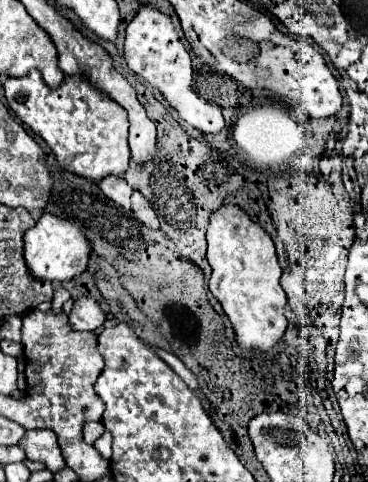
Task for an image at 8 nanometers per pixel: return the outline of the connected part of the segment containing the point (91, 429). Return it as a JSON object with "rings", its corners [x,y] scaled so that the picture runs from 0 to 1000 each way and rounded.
{"rings":[[[250,873],[250,878],[228,882],[228,911],[234,911],[239,919],[255,919],[277,898],[283,898],[283,882],[266,878],[266,873]]]}

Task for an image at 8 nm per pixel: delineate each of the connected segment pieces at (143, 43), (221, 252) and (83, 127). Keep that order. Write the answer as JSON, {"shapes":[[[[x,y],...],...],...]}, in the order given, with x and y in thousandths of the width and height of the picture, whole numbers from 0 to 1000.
{"shapes":[[[[413,10],[380,15],[370,35],[353,44],[342,60],[342,85],[337,85],[337,118],[348,139],[386,160],[413,180],[435,185],[451,210],[484,230],[484,239],[511,251],[522,263],[533,263],[549,276],[592,276],[609,263],[609,243],[598,234],[598,222],[582,214],[565,214],[543,197],[522,189],[522,127],[505,106],[505,98],[489,89],[462,35],[440,31]]],[[[603,425],[592,429],[576,446],[571,446],[571,463],[560,475],[560,500],[565,500],[565,517],[560,517],[560,537],[576,554],[576,571],[571,571],[571,604],[576,612],[598,624],[609,649],[620,654],[625,670],[636,674],[636,691],[641,703],[652,712],[652,720],[663,724],[739,724],[755,703],[766,699],[766,691],[783,678],[783,662],[772,654],[772,641],[783,637],[783,620],[772,600],[761,595],[761,550],[750,537],[750,517],[745,517],[745,500],[734,496],[734,488],[674,450],[674,442],[647,429],[647,425]]],[[[87,143],[65,160],[22,160],[11,197],[27,226],[147,313],[158,338],[250,376],[304,359],[342,359],[353,334],[348,243],[315,210],[212,156],[174,156],[158,185],[130,185],[114,156]]]]}

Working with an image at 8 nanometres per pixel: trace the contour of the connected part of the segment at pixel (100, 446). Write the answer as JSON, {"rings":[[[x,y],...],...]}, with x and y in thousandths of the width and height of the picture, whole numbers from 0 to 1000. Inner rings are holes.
{"rings":[[[288,894],[261,919],[255,919],[255,927],[277,940],[277,948],[283,952],[299,952],[299,940],[304,940],[304,932],[299,932],[299,923],[304,923],[304,902]]]}

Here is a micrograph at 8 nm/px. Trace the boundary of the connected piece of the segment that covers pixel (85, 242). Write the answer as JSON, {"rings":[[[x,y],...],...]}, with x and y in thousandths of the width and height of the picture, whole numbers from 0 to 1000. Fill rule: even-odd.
{"rings":[[[120,442],[103,463],[65,483],[65,533],[98,579],[130,579],[141,587],[174,587],[234,562],[239,533],[250,521],[245,496],[228,488],[223,471],[168,454],[147,442]]]}

